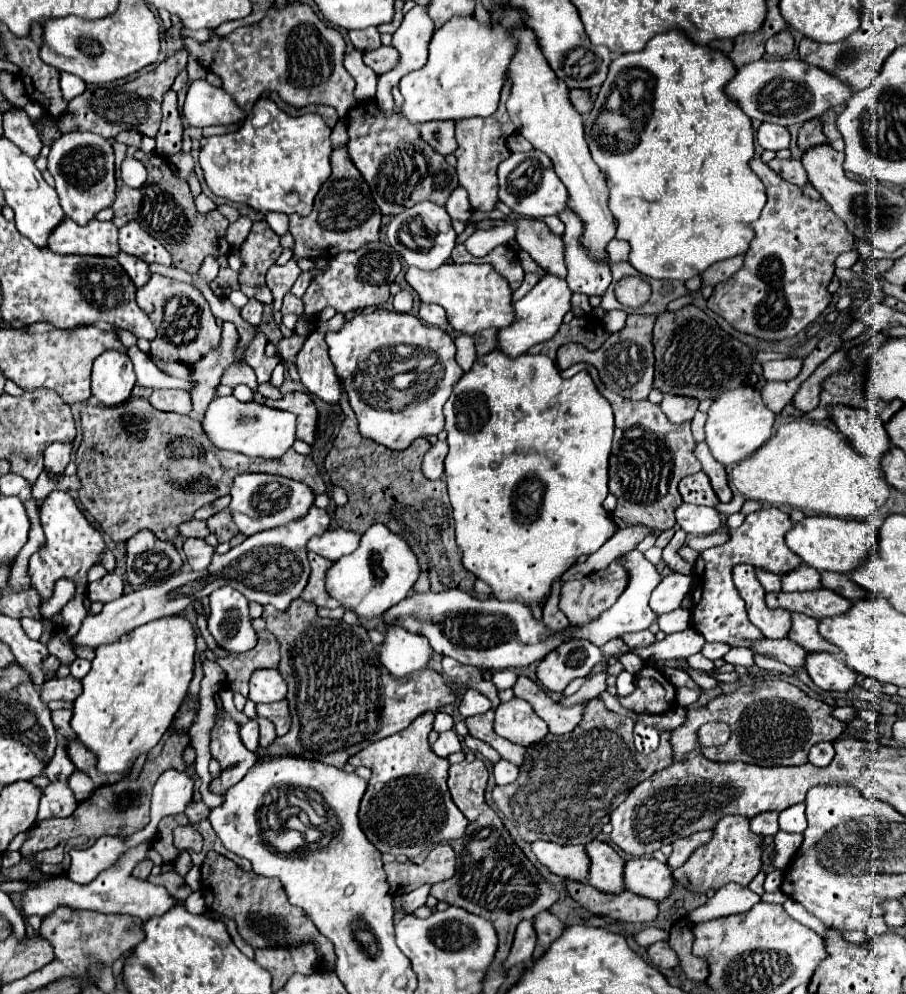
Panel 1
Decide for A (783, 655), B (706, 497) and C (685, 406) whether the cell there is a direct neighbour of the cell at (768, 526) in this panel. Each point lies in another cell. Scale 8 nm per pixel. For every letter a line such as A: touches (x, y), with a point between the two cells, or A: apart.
A: touches (754, 643)
B: apart
C: apart

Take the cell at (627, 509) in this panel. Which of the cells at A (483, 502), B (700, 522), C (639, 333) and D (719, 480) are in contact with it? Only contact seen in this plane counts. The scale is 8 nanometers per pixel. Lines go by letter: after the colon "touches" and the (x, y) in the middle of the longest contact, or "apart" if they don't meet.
A: touches (614, 429)
B: touches (674, 514)
C: touches (617, 393)
D: touches (697, 457)

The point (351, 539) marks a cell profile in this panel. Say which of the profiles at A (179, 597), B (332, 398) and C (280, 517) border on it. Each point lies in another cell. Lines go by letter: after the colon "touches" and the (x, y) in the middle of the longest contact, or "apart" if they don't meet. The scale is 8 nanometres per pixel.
A: touches (314, 536)
B: apart
C: apart

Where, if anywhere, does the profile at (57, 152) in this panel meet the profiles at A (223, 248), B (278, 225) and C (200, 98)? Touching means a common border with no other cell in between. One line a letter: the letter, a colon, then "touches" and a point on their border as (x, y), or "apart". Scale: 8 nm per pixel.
A: touches (114, 175)
B: apart
C: apart

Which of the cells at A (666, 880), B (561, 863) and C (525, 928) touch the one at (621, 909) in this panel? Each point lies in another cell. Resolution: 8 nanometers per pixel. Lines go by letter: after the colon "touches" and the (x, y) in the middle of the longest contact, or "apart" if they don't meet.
A: touches (642, 896)
B: touches (576, 881)
C: apart

